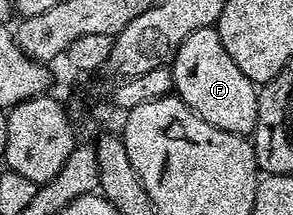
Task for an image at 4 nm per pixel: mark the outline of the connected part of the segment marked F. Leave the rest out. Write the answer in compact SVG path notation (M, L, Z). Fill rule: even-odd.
M217 28L192 31L192 35L188 35L175 51L169 68L174 80L174 93L200 119L220 131L253 134L258 118L258 89L246 78L244 71L232 63L232 55L224 51Z

